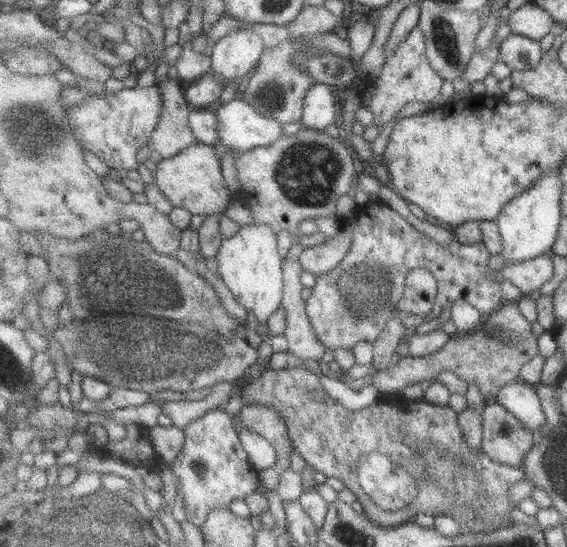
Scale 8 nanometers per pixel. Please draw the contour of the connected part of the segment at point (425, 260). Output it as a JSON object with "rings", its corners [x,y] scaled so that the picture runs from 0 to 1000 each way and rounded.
{"rings":[[[672,367],[631,378],[626,395],[601,408],[600,419],[617,420],[617,415],[626,441],[617,461],[593,492],[561,505],[550,539],[540,550],[554,605],[582,640],[619,640],[635,623],[663,623],[690,576],[700,569],[720,499],[734,490],[760,495],[774,517],[767,559],[746,578],[748,589],[769,583],[778,569],[795,563],[808,548],[825,550],[855,578],[894,554],[882,530],[887,501],[864,512],[864,503],[875,494],[861,490],[866,459],[852,442],[820,448],[801,435],[780,452]]]}

